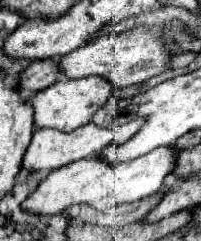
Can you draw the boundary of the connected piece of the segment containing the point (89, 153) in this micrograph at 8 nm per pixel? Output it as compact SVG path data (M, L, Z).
M135 117L127 123L115 125L113 129L101 129L99 125L91 125L91 123L85 125L85 127L79 127L71 133L63 133L63 131L57 131L57 129L37 129L33 133L31 145L29 145L29 149L23 157L23 167L31 169L31 171L55 171L55 169L69 165L73 161L79 161L83 157L95 157L111 143L119 145L119 143L129 141L141 129L141 125L145 125L145 119Z

